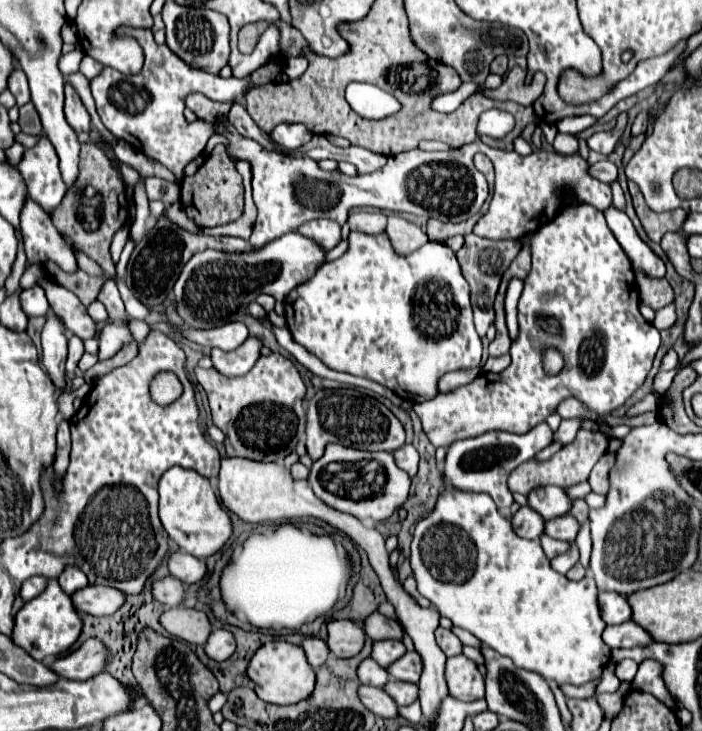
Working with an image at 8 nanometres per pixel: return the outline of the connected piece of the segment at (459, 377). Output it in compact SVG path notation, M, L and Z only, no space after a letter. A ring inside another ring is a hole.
M480 367L468 369L468 371L452 371L452 373L446 373L446 375L440 379L440 383L438 383L438 393L454 391L454 389L458 389L460 385L466 385L466 383L474 381L480 373L482 373Z

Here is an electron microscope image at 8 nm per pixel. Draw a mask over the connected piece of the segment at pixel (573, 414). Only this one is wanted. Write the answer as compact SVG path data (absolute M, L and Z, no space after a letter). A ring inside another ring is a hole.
M566 399L558 405L558 413L562 419L592 419L596 421L596 413L588 411L588 407L584 407L584 403L580 403L578 399Z

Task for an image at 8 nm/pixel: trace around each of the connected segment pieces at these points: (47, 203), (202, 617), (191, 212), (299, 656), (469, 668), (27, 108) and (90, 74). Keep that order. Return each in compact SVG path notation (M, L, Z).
M40 137L32 149L24 151L18 169L26 181L28 195L36 203L40 203L44 211L50 213L54 207L60 205L66 187L60 179L58 155L48 137Z
M172 607L160 615L160 625L174 637L194 645L204 645L212 633L206 613L186 607Z
M216 145L206 163L192 175L182 179L180 201L186 215L202 229L216 227L236 221L242 215L244 208L244 187L242 177L236 173L234 161L228 157L224 145Z
M286 641L264 643L252 655L246 675L254 683L256 695L266 703L276 703L276 705L292 705L310 697L310 693L314 691L314 681L316 681L314 669L306 661L304 651L298 645L292 645Z
M464 655L446 661L446 683L448 695L458 701L476 701L484 697L484 677L476 663Z
M26 103L24 107L20 107L18 125L20 125L22 133L28 133L28 135L40 135L42 133L42 123L40 123L38 111L34 109L32 103Z
M84 55L84 59L80 61L80 73L82 73L84 77L88 77L88 79L94 79L94 75L98 75L102 69L104 69L104 65L98 63L98 61L94 61L94 59L88 57L88 55Z

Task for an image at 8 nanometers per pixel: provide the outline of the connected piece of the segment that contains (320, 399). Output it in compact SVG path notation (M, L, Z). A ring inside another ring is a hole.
M320 389L308 403L306 447L312 461L320 459L324 445L340 443L364 451L396 451L404 445L404 427L378 399L358 389Z

